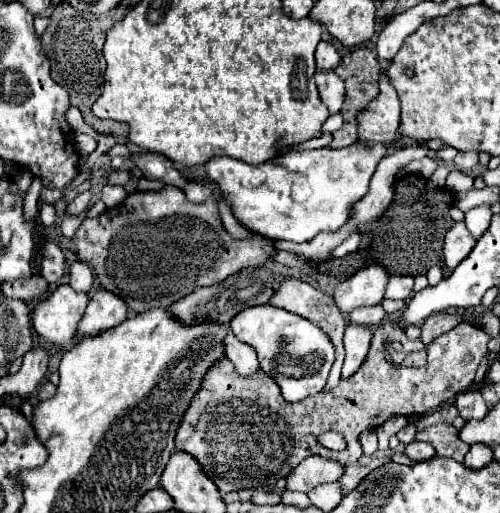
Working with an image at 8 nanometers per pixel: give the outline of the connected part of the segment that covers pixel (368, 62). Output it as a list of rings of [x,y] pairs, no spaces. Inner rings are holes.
[[[359,47],[357,51],[351,51],[347,55],[341,57],[341,65],[335,69],[335,73],[345,81],[347,87],[347,97],[341,109],[343,115],[343,127],[335,133],[333,143],[329,145],[329,149],[339,149],[339,147],[349,147],[357,141],[357,121],[355,121],[355,113],[359,113],[363,107],[367,107],[369,101],[373,101],[379,95],[379,73],[381,73],[381,65],[377,61],[377,57],[367,49],[367,47]]]

